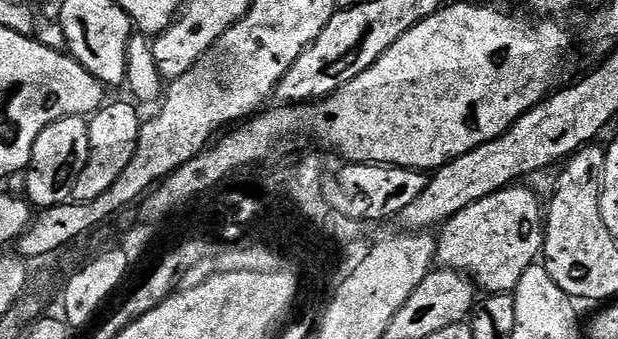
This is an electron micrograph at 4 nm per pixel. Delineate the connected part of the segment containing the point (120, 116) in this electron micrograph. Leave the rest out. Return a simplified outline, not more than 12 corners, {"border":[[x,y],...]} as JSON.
{"border":[[104,103],[87,120],[78,202],[105,194],[137,150],[140,109]]}

